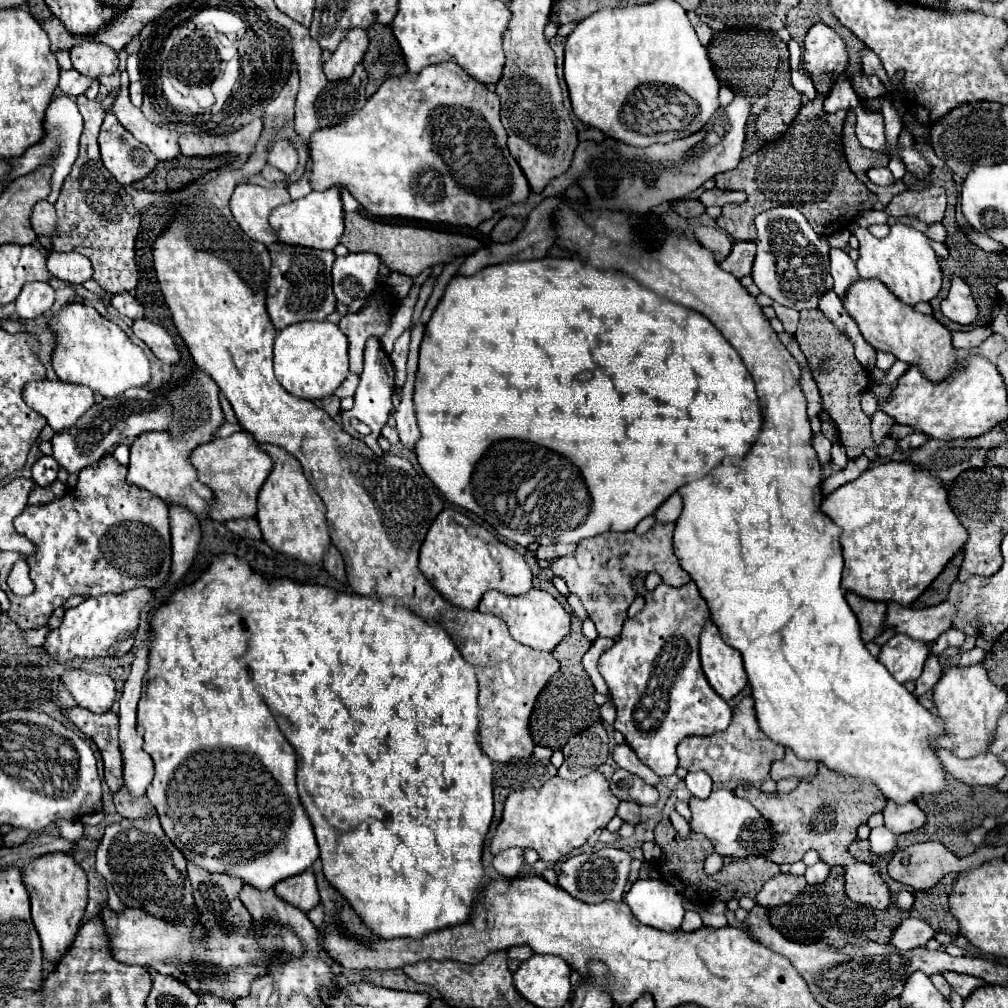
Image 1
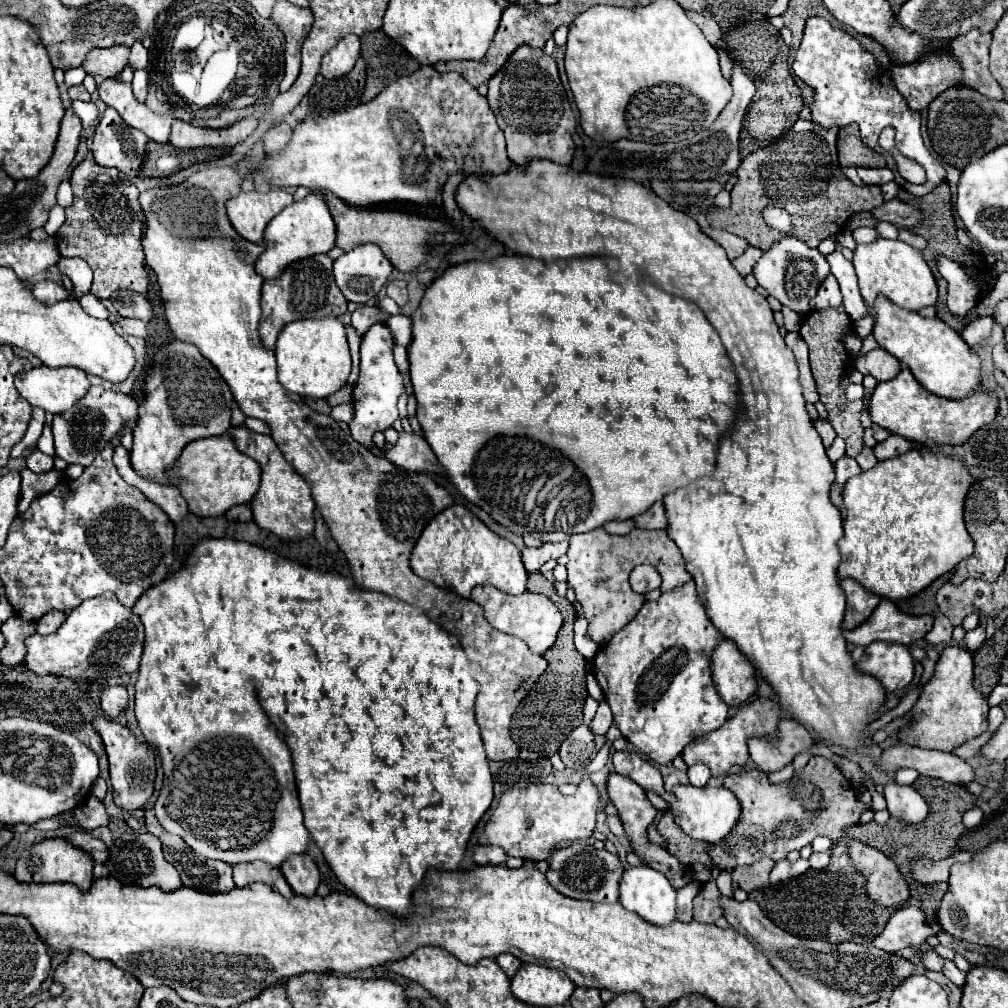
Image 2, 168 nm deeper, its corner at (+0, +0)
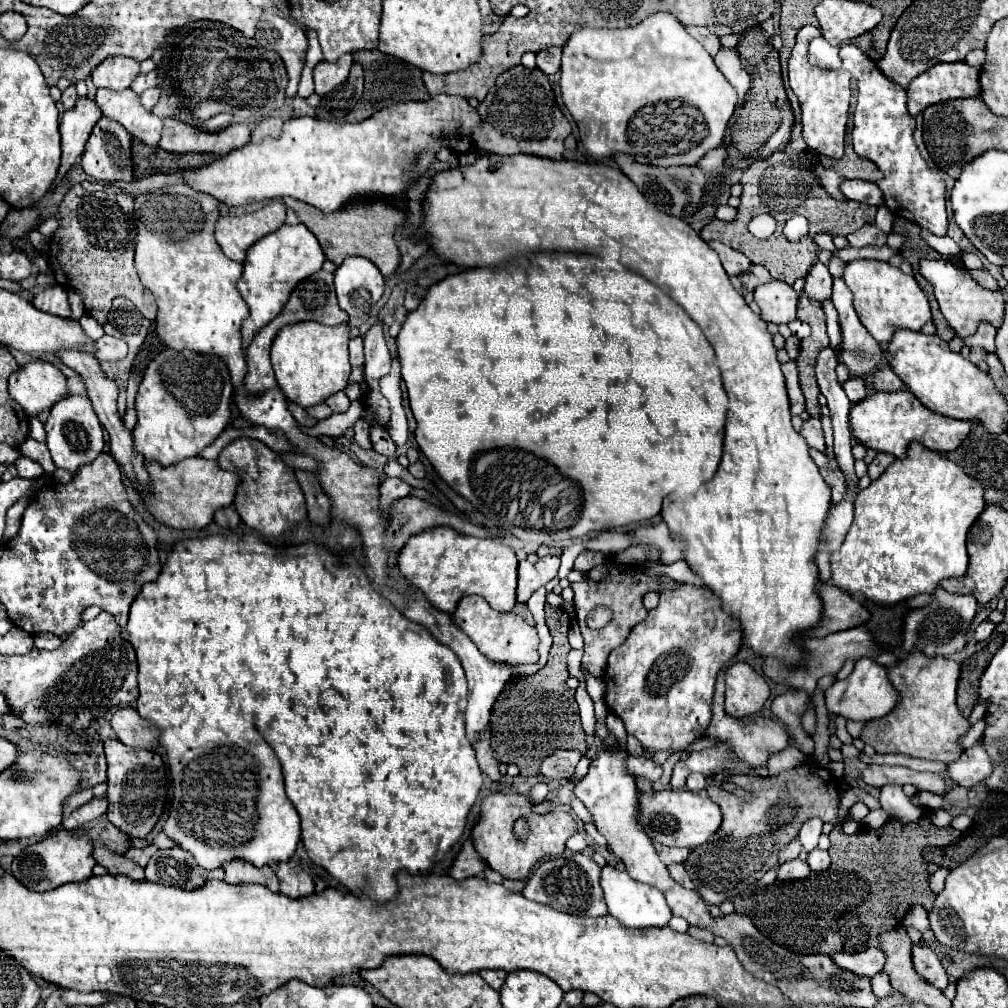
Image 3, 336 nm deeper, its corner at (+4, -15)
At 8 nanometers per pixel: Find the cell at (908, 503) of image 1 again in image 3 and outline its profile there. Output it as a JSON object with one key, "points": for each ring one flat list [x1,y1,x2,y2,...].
{"points":[[912,442,912,452,876,478,854,500,854,522,844,544,832,554,832,584,850,594,862,594,878,604,896,604,916,594,932,594,944,578,964,576,968,568,966,536,974,520,986,508,984,488,956,462]]}

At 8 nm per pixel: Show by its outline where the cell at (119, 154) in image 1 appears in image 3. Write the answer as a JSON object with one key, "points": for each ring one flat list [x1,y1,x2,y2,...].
{"points":[[102,116,86,142,80,162,82,170,96,180,130,182,132,180,130,142,132,136,126,132,122,124]]}

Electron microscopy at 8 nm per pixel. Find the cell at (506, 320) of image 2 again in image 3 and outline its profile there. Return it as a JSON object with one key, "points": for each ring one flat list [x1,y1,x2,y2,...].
{"points":[[532,252,528,256,518,256,516,260,502,262,500,266,494,266,494,268,468,268,466,272,454,274,454,276,446,276,444,280,440,280,440,282,436,282,436,284,432,284,428,288,426,296,422,298,422,302,418,304,416,310,408,312,406,320,402,322,400,334,396,338,396,346,398,346,400,366,402,366,402,380,406,382,410,406,412,406,414,418,418,422,416,442,418,442,422,454,430,460,430,464,434,466,436,474,454,492,458,492,460,496,470,500,498,530,502,530,506,534,512,534,512,536,516,536,520,540,524,540,524,542,536,542,536,544,564,542,564,540,570,540,570,538,582,538,588,532,604,532,604,530,610,530,610,528,616,528,616,526,630,526,630,524,636,524,636,522,642,522,642,520,650,520,656,514,660,514,662,500,668,494,692,496,704,482,708,482,714,476,714,472,716,472,720,464,723,454,724,424,726,424,726,412,728,412,728,396,726,396,726,390,722,386,720,370,718,370,716,356,714,356,714,350,712,350,710,342,706,340,706,336,702,334,698,324,672,298,668,298,664,290,660,290,658,286,654,286,652,282,648,282,640,274,632,272,630,268,622,266,618,260,611,256,574,254,574,252]]}

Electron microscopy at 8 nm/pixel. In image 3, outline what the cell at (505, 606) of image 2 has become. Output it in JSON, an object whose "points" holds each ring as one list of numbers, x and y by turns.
{"points":[[464,596,454,614,452,614,456,626,470,636,470,640,478,646,478,650,492,662,504,662,504,664,534,664,538,662,538,634,536,628,526,624,522,616,518,614,500,614,490,608,480,596]]}

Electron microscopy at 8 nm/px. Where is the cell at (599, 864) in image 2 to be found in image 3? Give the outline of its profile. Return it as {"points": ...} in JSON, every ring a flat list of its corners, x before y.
{"points":[[572,854,568,858,554,858,542,862,528,878,522,894,528,900,550,906,558,912,576,916,606,916,606,904,600,888,600,866,588,854]]}

